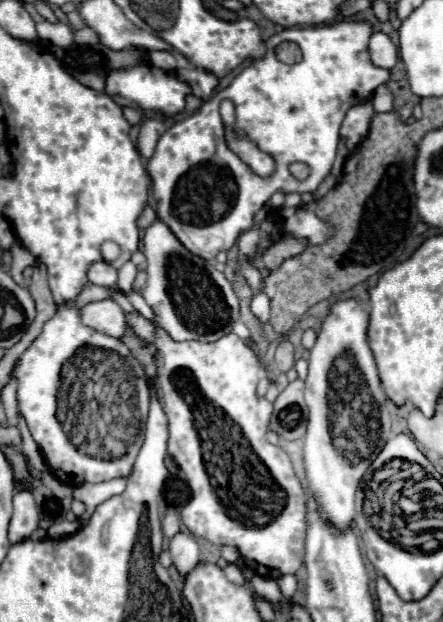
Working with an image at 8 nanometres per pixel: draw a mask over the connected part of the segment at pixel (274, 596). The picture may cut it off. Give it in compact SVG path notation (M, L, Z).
M254 576L252 578L252 588L262 596L262 598L266 598L272 606L280 606L280 602L282 602L282 596L280 596L280 590L278 590L278 586L276 586L276 580L272 580L272 578L262 578L262 576Z

